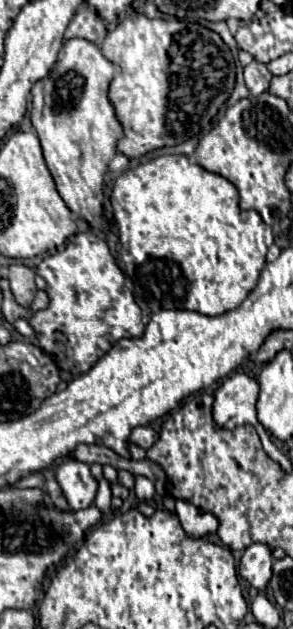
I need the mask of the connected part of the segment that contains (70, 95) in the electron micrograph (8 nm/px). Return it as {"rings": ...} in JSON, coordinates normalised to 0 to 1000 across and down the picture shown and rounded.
{"rings":[[[242,60],[215,67],[167,121],[133,127],[106,143],[106,194],[140,223],[160,267],[208,315],[242,337],[283,343],[304,356],[338,353],[352,362],[365,362],[365,353],[345,343],[352,277],[399,242],[399,223],[420,216],[413,197],[365,156],[386,118],[392,105],[345,86],[331,70],[283,60]]]}

